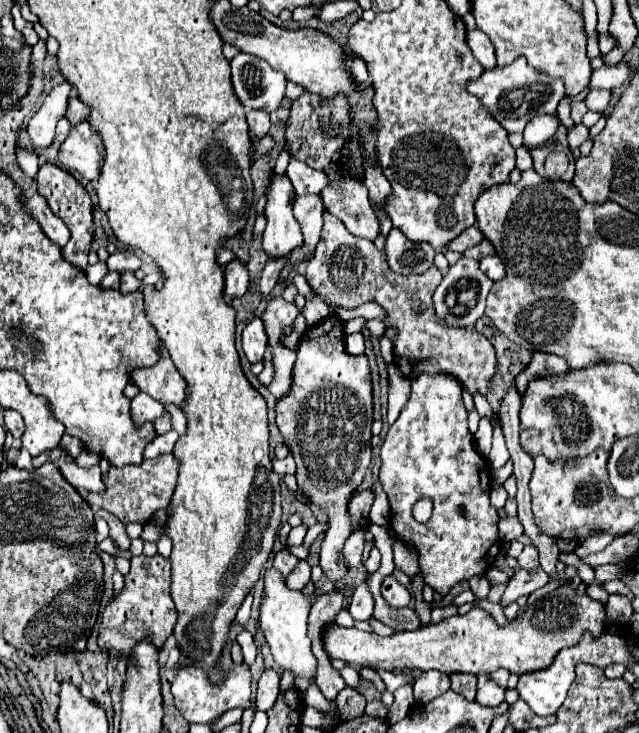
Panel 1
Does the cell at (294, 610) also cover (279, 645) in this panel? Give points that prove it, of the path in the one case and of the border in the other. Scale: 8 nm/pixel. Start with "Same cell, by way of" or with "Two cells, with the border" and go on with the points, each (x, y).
Same cell, by way of (287, 628)

